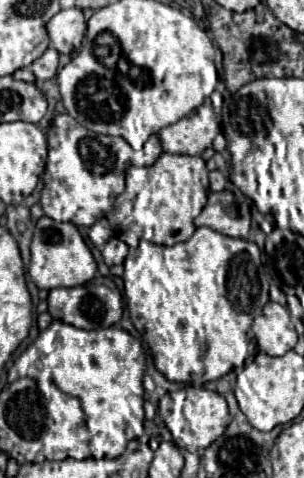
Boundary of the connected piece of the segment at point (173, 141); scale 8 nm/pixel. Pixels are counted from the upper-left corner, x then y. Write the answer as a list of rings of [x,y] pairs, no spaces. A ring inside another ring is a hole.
[[[209,104],[199,106],[193,114],[163,128],[159,140],[165,152],[201,156],[219,134],[219,122]]]

